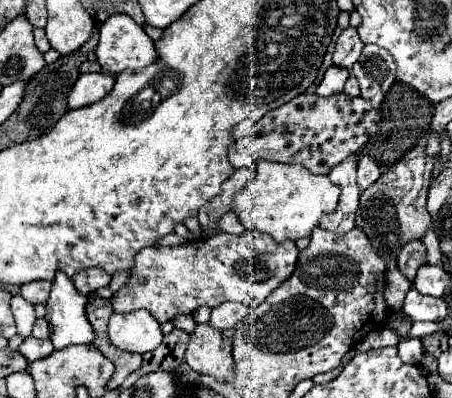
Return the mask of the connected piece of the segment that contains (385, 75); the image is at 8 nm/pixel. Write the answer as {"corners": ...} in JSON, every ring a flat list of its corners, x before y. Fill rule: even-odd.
{"corners":[[364,45,362,55,350,73,360,81,362,99,380,109,384,95,394,83,396,61,386,49,380,49,378,45]]}

